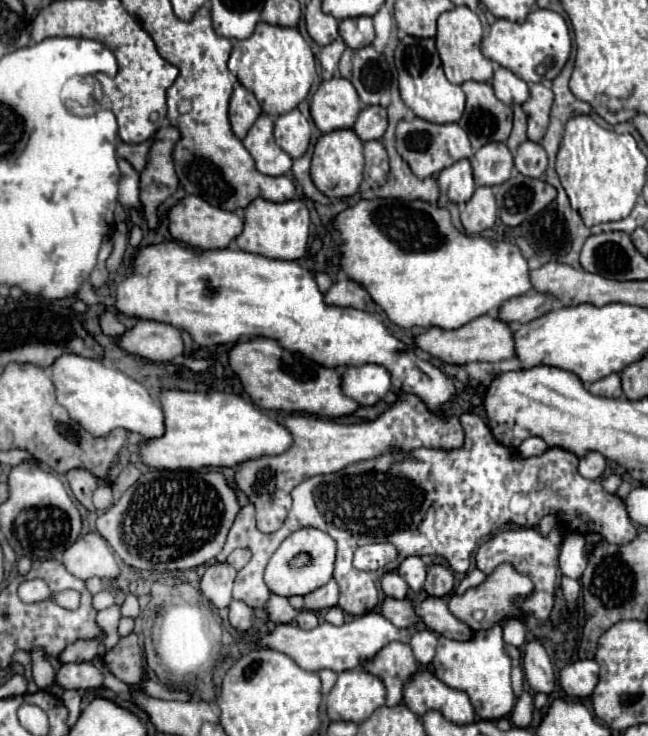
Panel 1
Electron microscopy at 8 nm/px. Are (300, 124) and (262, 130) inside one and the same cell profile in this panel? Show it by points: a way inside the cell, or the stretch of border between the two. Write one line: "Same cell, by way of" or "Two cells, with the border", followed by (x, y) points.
Two cells, with the border (274, 118), (275, 122), (273, 135), (275, 136), (276, 144), (280, 148), (282, 148), (282, 150), (284, 150), (286, 154), (289, 154), (293, 159)

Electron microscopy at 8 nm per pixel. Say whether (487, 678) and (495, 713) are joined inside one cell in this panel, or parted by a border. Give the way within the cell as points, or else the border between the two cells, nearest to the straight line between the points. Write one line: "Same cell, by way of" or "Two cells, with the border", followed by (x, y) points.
Same cell, by way of (503, 707)

